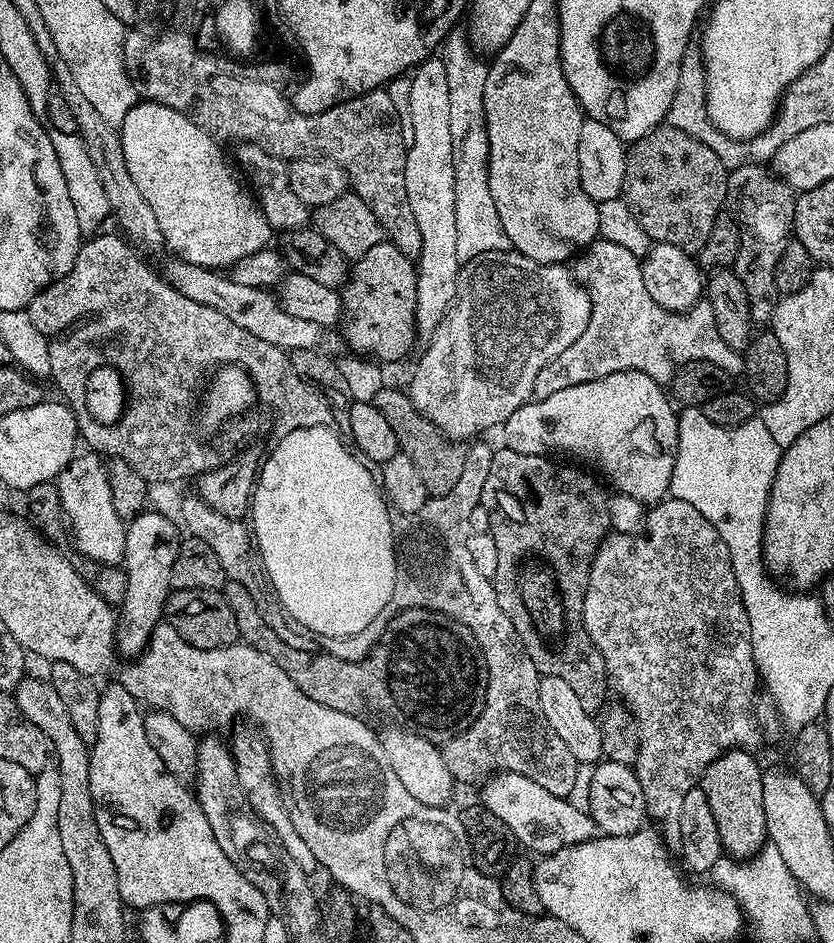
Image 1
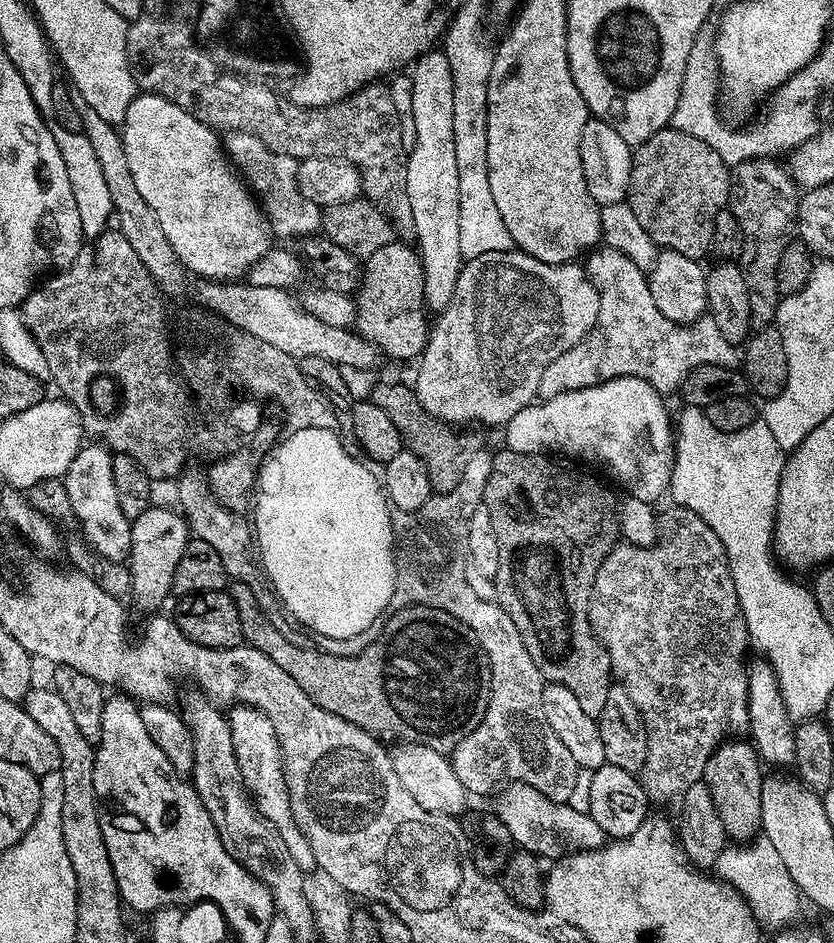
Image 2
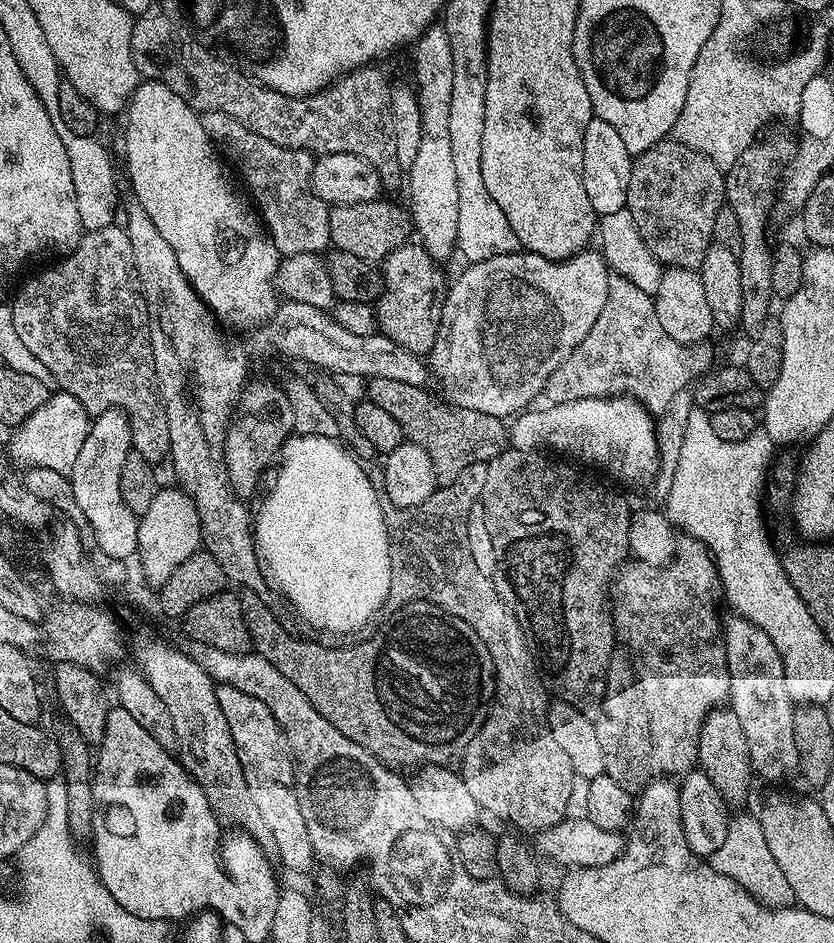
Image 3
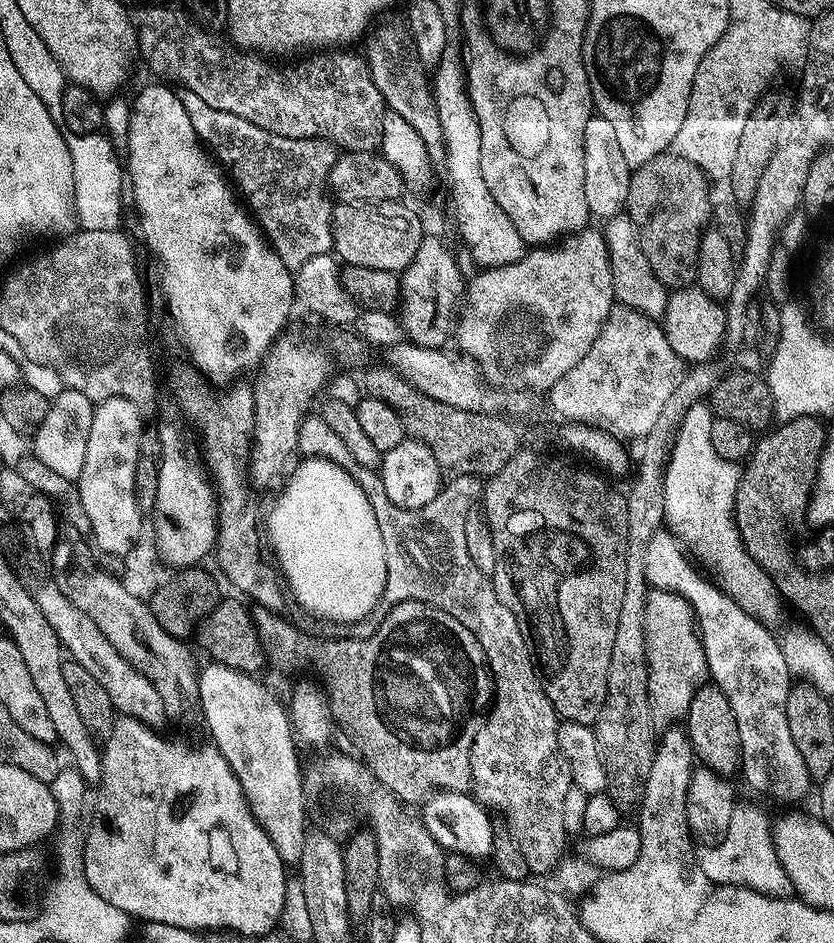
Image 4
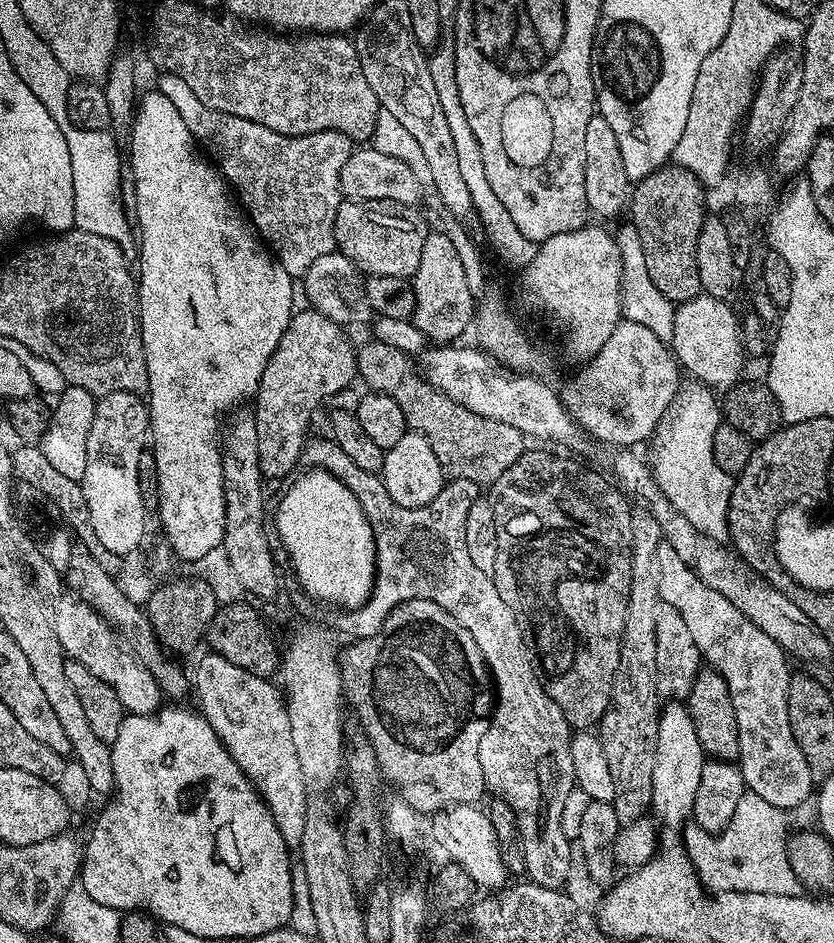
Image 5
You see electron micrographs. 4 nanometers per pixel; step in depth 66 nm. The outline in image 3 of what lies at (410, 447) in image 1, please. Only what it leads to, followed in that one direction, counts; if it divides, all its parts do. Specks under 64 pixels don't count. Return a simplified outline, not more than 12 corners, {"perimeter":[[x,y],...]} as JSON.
{"perimeter":[[367,381],[367,399],[422,446],[441,485],[509,447],[499,416],[427,387]]}

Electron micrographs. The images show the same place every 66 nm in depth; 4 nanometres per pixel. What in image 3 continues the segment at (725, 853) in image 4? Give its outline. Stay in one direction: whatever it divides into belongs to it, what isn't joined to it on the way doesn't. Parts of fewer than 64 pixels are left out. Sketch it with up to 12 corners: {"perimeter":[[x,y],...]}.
{"perimeter":[[755,815],[735,817],[710,863],[767,908],[796,904]]}

